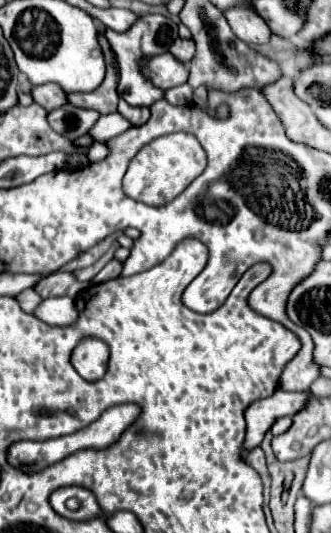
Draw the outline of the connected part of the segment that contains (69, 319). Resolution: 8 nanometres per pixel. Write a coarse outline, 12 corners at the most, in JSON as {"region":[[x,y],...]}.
{"region":[[49,298],[35,315],[49,325],[77,321],[75,299]]}

